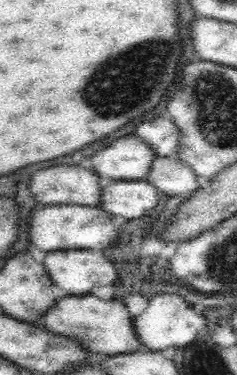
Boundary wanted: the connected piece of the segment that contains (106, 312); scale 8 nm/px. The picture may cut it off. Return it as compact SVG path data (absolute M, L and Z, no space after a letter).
M92 293L86 295L62 295L59 294L53 307L47 309L47 313L37 321L35 325L51 332L52 334L63 335L83 346L91 353L103 355L119 355L121 353L133 353L141 347L141 342L131 326L132 315L129 314L127 306L118 296L109 301L99 299Z

